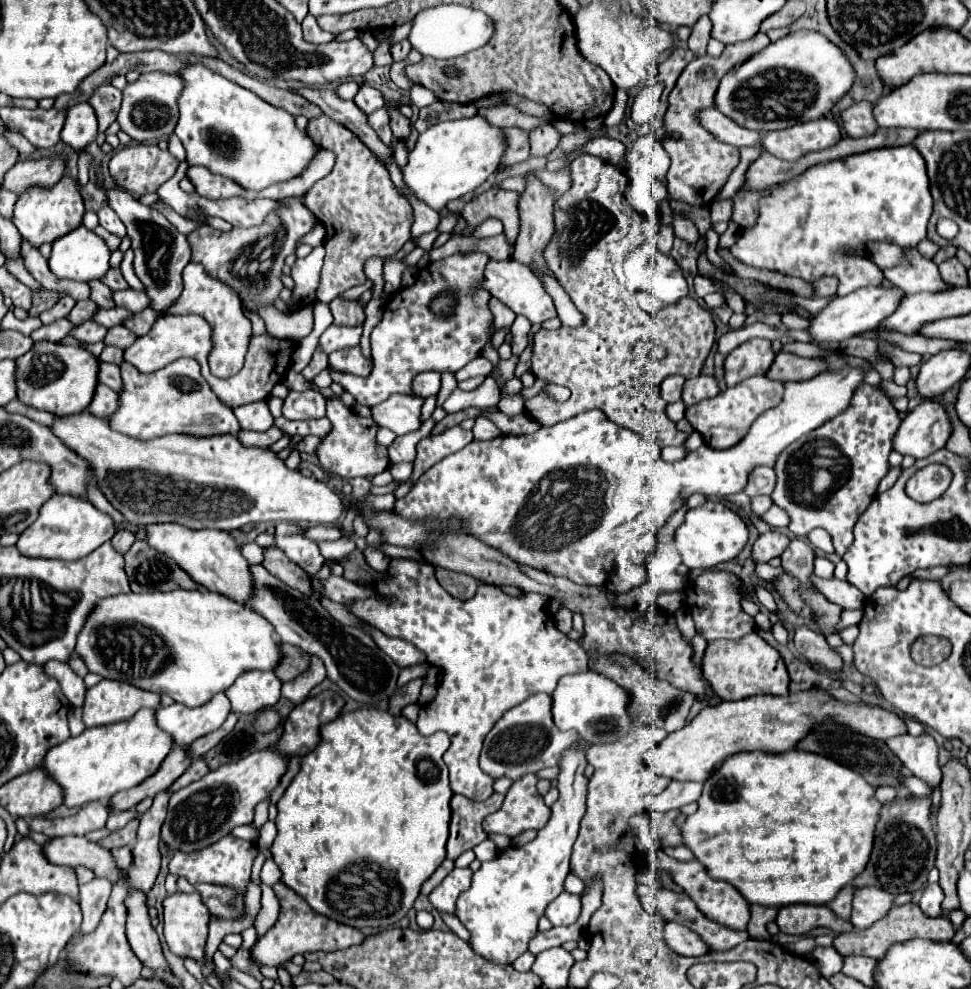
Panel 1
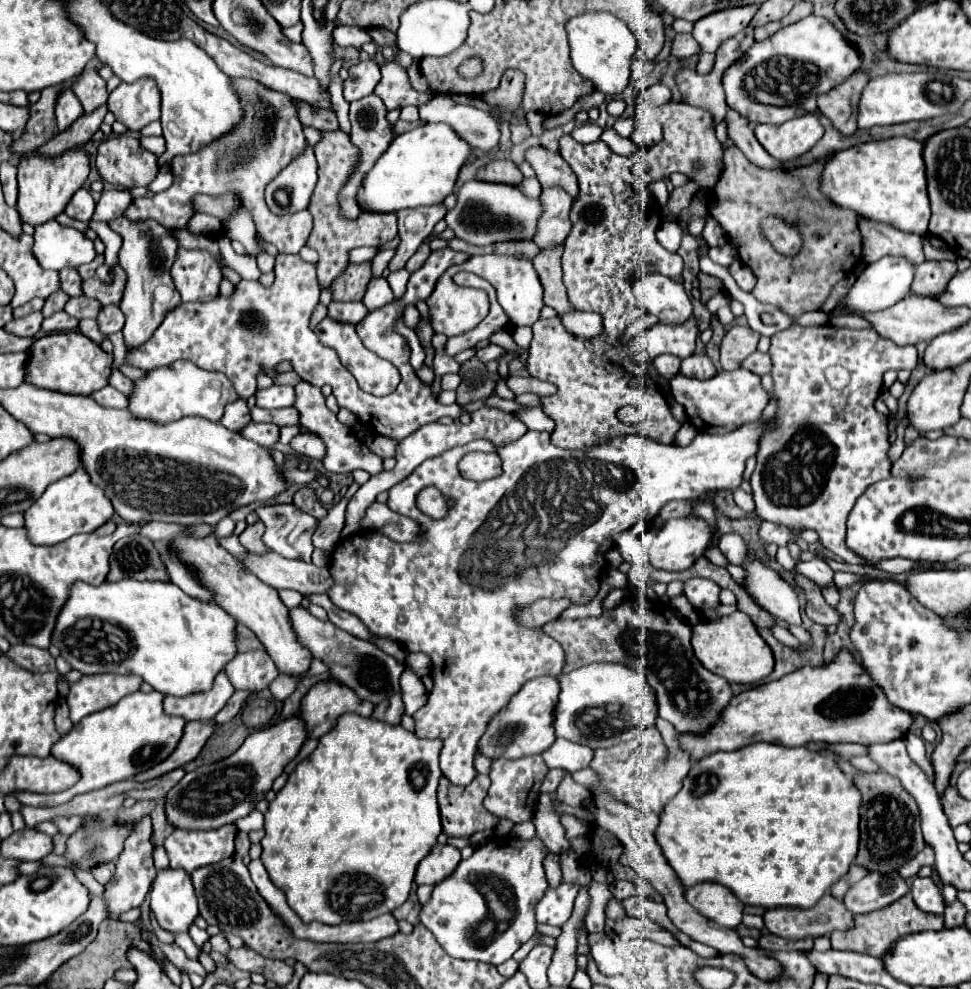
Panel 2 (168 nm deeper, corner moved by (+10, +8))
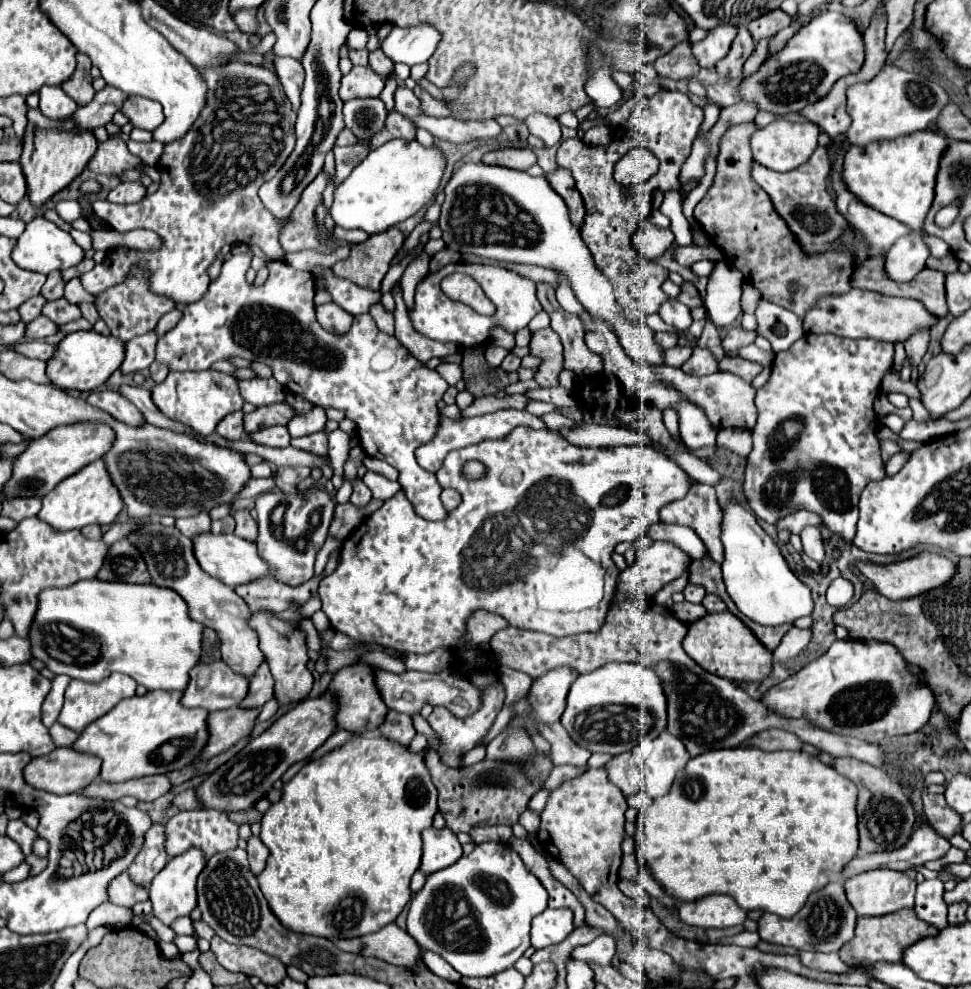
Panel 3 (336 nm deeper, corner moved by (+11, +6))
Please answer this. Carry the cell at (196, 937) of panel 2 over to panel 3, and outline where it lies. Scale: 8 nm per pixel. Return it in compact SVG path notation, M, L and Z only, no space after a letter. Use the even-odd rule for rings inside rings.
M182 918L180 922L174 922L174 924L172 924L172 930L174 930L176 934L186 934L186 936L194 936L194 934L196 934L190 918Z

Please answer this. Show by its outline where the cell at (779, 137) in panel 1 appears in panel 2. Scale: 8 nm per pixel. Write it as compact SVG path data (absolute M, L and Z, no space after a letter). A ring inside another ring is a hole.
M805 114L793 118L781 126L757 124L755 138L759 144L779 162L795 160L797 156L809 152L815 142L823 136L823 126L817 114Z

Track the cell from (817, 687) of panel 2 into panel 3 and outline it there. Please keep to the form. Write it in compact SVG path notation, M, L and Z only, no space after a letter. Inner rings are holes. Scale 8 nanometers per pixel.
M836 640L826 654L804 666L800 672L788 676L784 682L772 686L764 692L762 704L780 718L808 718L816 728L822 728L832 734L854 736L870 744L878 744L884 738L904 736L920 730L934 708L932 690L928 686L912 686L908 690L908 678L904 678L904 658L894 646L880 642L862 642L862 640Z

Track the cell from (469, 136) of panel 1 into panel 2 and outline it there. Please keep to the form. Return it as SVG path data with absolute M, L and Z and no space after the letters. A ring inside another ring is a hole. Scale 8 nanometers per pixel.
M425 124L395 136L375 166L365 174L355 200L363 212L399 212L405 208L441 204L455 186L459 168L465 164L471 146L465 144L447 124Z

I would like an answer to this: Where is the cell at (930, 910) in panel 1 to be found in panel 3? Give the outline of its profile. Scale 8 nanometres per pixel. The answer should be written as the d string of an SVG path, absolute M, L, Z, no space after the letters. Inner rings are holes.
M924 880L922 884L918 884L916 890L916 914L918 918L922 918L924 922L936 926L938 930L946 928L946 902L944 902L944 886L942 880Z

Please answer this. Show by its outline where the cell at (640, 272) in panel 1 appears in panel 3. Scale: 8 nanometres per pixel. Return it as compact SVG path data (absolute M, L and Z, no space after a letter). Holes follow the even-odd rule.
M666 300L660 310L658 316L668 324L674 326L678 330L688 330L692 324L692 316L690 316L690 308L678 300Z

